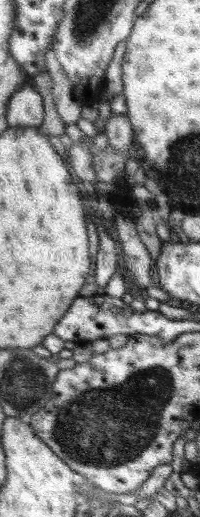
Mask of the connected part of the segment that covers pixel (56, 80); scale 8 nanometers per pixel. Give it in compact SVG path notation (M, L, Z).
M52 45L45 54L45 68L48 70L53 82L51 94L53 94L53 102L57 114L64 123L76 124L81 118L82 104L74 97L73 87L61 70L61 65L55 57Z

